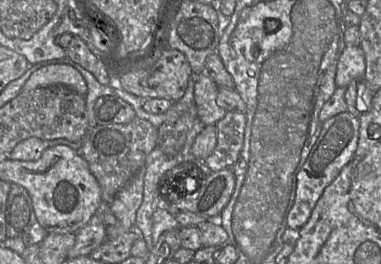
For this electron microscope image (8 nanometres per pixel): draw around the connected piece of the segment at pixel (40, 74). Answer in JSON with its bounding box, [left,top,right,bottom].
[22,64,87,97]

